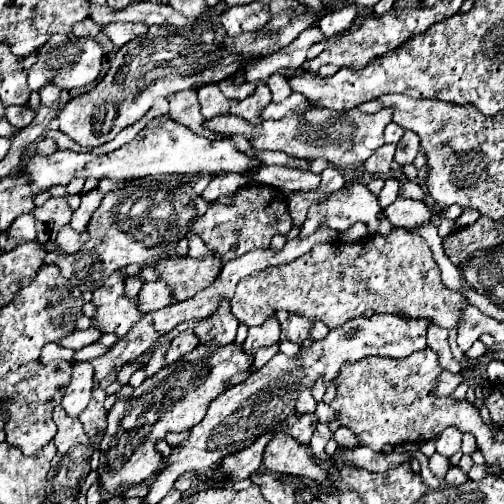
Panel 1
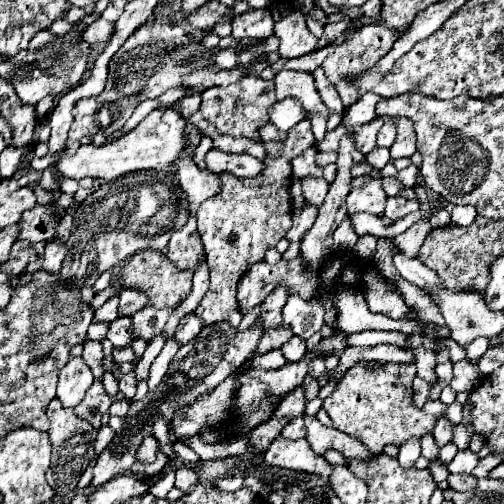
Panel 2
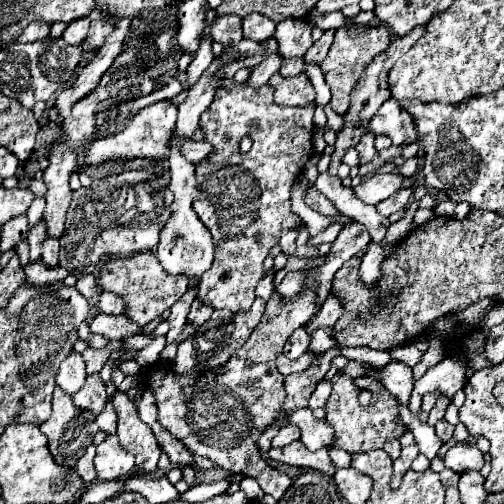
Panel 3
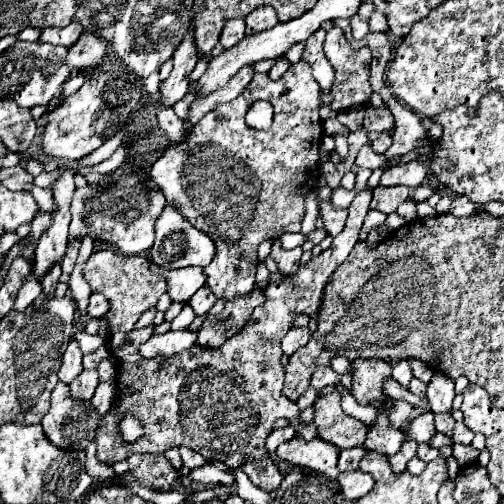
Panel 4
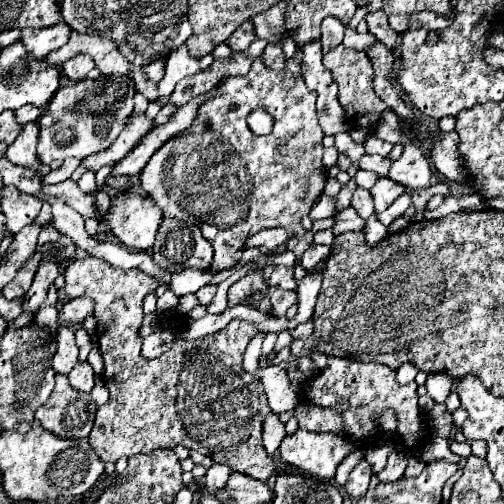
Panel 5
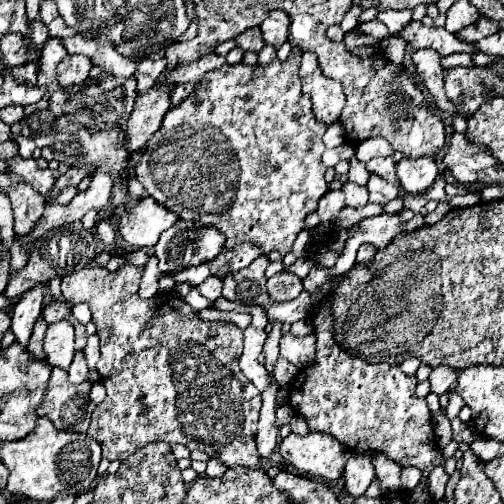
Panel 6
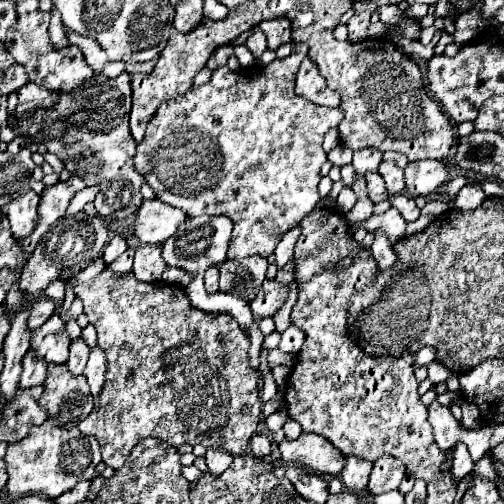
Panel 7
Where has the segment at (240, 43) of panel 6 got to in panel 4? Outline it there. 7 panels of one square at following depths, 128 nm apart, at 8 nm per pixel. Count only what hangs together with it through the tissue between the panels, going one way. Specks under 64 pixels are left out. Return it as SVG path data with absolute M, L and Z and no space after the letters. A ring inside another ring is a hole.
M232 18L232 20L228 20L226 24L224 24L224 28L222 28L222 34L220 34L220 44L224 46L224 48L232 48L232 46L236 46L242 38L244 38L244 20L242 18Z

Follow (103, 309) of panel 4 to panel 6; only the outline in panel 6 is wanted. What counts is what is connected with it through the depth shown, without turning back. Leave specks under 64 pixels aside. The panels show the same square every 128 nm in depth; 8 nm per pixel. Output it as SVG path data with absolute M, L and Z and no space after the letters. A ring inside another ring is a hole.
M62 300L50 302L50 304L42 310L44 320L48 320L48 324L54 324L54 322L58 322L58 320L64 320L66 316L70 316L70 312L72 312L72 308L66 306L66 302L62 302Z

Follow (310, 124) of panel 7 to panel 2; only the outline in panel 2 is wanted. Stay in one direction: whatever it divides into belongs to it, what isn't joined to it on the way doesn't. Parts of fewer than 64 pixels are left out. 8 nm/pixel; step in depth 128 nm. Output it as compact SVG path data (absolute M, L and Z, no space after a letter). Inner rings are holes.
M248 76L242 78L236 84L230 84L226 88L220 86L212 86L206 88L202 92L202 116L216 126L216 130L220 134L228 134L234 138L252 138L252 140L260 140L258 138L258 130L268 122L268 114L266 108L272 106L274 102L274 82L270 80L262 80L260 76ZM304 120L288 134L288 138L282 144L278 144L278 142L264 144L264 148L268 150L268 158L264 160L264 166L266 166L264 176L258 176L256 180L240 180L232 174L220 174L222 192L200 204L196 218L198 218L198 232L202 236L204 252L208 258L208 268L210 268L210 288L208 288L204 300L200 302L200 306L194 310L194 314L204 322L204 326L212 326L218 322L230 322L232 328L238 328L242 316L240 316L240 310L236 308L236 284L238 284L240 276L244 276L244 264L252 266L254 262L264 260L264 252L268 248L276 246L278 240L284 238L286 232L290 230L290 226L292 226L292 202L290 202L290 192L288 192L290 180L292 180L290 160L294 156L302 154L312 144L314 144L314 134L310 130L310 120Z

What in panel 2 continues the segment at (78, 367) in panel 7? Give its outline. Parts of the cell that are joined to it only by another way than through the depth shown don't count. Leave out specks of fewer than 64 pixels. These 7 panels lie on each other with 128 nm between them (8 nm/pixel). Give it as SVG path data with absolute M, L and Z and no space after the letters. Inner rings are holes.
M94 380L90 390L86 392L84 400L74 408L78 418L88 420L96 430L102 426L102 416L110 408L110 396L106 394L104 386L100 380Z

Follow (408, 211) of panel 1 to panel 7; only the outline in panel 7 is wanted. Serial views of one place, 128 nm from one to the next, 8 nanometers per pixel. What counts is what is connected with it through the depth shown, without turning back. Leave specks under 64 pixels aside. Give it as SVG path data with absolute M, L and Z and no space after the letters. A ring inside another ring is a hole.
M368 172L366 174L366 180L368 180L368 188L366 188L366 194L370 196L370 200L374 204L382 202L382 200L388 200L388 190L386 190L386 184L384 184L384 178L378 174L378 172Z

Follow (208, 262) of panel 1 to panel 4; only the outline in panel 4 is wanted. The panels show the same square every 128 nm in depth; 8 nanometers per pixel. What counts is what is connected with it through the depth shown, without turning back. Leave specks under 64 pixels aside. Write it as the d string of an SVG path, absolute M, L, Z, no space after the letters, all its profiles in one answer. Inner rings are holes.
M366 188L358 192L348 208L350 214L346 226L334 238L332 246L310 264L302 264L286 282L270 282L264 290L266 302L256 308L252 320L244 326L244 332L228 340L224 348L216 348L216 352L204 352L204 348L192 346L168 358L142 358L136 346L126 344L126 336L140 318L140 272L150 272L150 260L146 256L124 256L108 250L92 254L84 266L84 278L92 292L100 292L110 300L110 312L106 316L110 320L108 344L114 348L112 354L118 360L118 400L116 406L104 414L104 424L96 434L98 458L104 464L112 464L126 460L132 452L164 454L168 448L186 446L200 452L204 458L220 460L230 468L246 472L252 484L266 492L278 490L284 476L274 466L266 450L266 438L274 422L278 418L286 418L300 438L308 442L318 438L316 424L304 426L300 422L300 408L282 393L286 370L280 362L280 340L294 326L298 314L314 316L318 312L328 278L358 242L358 232L370 210L370 200L372 190ZM124 412L132 412L144 424L146 434L136 444L120 444L118 422Z

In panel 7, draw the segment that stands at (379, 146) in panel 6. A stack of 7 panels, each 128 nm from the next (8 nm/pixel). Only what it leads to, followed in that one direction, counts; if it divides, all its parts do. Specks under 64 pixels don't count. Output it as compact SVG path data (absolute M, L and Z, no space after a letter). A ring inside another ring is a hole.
M364 148L364 150L356 150L354 152L354 170L356 174L368 174L368 172L376 172L380 162L382 162L384 152L380 152L378 148Z

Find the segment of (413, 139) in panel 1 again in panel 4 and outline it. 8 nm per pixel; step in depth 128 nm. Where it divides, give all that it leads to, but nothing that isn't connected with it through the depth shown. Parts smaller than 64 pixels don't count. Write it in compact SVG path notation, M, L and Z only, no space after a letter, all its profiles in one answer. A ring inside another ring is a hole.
M382 104L380 108L368 106L364 126L368 132L386 132L386 130L394 128L394 116L386 104Z

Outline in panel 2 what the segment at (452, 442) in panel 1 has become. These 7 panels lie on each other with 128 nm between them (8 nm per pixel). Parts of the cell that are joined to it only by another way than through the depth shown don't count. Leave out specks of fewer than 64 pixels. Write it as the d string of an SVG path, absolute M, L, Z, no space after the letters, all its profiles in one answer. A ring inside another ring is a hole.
M438 420L436 428L432 432L432 436L436 438L438 448L442 448L442 446L452 442L452 428L454 428L454 424L450 424L450 420Z

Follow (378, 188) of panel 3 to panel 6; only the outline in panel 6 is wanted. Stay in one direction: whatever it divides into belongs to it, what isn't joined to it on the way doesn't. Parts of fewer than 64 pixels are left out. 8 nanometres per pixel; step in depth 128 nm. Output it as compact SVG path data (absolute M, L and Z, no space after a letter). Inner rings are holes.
M404 156L400 162L396 162L396 176L400 180L400 186L408 194L422 194L438 178L438 166L428 156L424 158Z

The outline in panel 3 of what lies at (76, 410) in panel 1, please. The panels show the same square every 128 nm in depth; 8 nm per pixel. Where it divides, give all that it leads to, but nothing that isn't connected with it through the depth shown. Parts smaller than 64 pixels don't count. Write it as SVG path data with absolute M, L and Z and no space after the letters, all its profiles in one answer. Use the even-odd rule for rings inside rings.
M70 352L56 372L56 386L72 396L84 386L86 376L88 374L86 374L86 364L84 364L82 354Z

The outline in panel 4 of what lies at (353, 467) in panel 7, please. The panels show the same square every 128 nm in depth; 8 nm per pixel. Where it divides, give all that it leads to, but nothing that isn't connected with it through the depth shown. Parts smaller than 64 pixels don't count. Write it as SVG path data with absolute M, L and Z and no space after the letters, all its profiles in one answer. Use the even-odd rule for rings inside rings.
M352 470L352 472L342 472L338 476L338 482L340 482L340 488L344 492L344 496L352 502L360 500L364 494L368 494L374 486L374 480L372 476L368 476L366 472L360 472L360 470Z

